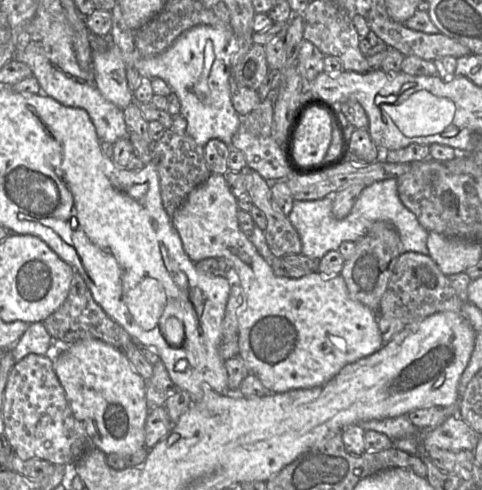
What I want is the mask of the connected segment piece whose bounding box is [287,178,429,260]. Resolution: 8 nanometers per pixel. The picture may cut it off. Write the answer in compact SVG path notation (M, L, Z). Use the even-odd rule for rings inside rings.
M394 178L376 181L365 187L344 219L336 219L333 216L332 207L333 198L331 196L319 200L294 200L292 210L287 218L299 234L302 255L320 260L327 252L338 250L342 242L358 241L375 222L385 222L397 231L401 254L412 251L429 255L427 248L429 232L419 223L416 215L401 202L397 190L397 180Z

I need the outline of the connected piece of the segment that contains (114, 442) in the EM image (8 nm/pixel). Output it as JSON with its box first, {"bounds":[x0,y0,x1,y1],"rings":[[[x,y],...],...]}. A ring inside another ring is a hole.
{"bounds":[45,338,150,457],"rings":[[[90,338],[77,341],[69,345],[58,345],[57,343],[53,342],[45,355],[52,360],[53,369],[59,379],[62,388],[64,389],[65,396],[72,414],[84,425],[87,435],[90,438],[91,446],[98,448],[106,455],[115,453],[123,457],[133,455],[145,447],[145,423],[150,412],[146,400],[146,381],[132,368],[132,365],[124,352],[108,343],[103,342],[102,340]]]}

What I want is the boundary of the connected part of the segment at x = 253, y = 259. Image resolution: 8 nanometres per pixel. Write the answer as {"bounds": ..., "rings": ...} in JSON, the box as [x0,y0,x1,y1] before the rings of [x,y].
{"bounds":[172,173,384,393],"rings":[[[211,173],[204,183],[195,187],[187,195],[181,206],[173,215],[172,224],[181,238],[183,249],[194,263],[211,257],[216,259],[225,258],[232,262],[234,280],[239,283],[243,289],[242,312],[238,318],[239,356],[245,361],[250,372],[256,375],[267,389],[271,392],[278,393],[293,389],[307,389],[322,386],[337,375],[347,364],[354,363],[362,358],[372,355],[384,346],[378,325],[378,314],[350,296],[345,280],[341,274],[337,276],[323,276],[319,272],[308,272],[301,278],[277,276],[270,263],[260,255],[250,239],[240,229],[237,217],[238,211],[238,200],[232,194],[225,175]]]}

